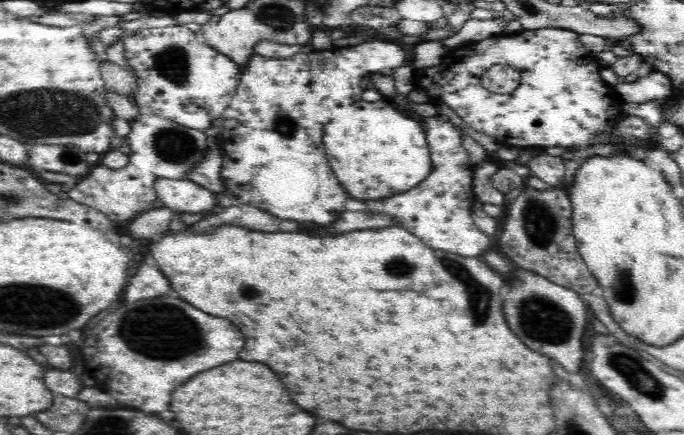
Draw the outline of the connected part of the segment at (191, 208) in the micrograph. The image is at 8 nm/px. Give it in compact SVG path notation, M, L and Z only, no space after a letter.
M158 178L154 182L154 189L162 204L174 210L176 214L181 212L206 214L217 205L215 192L202 188L188 178L184 180Z

